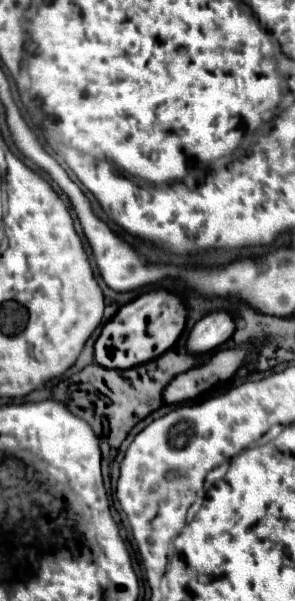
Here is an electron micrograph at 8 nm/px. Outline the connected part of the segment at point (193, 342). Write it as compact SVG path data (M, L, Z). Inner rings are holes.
M216 310L206 314L196 322L188 336L188 350L196 354L212 352L216 346L224 344L236 330L236 318L228 310Z

